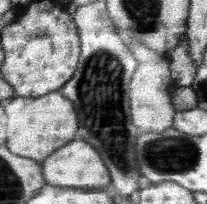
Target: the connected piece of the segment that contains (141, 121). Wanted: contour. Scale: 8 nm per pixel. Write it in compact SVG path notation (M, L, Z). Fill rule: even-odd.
M131 45L131 52L136 59L136 72L132 74L131 80L131 110L132 122L141 129L141 134L152 132L163 132L173 127L176 110L171 102L171 93L174 89L171 80L169 63L163 56L153 52L145 45Z

